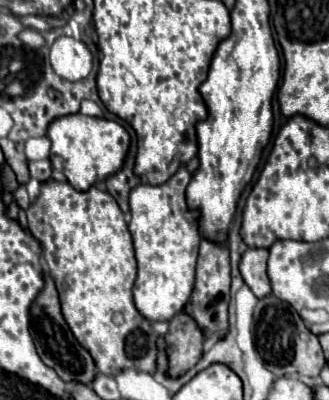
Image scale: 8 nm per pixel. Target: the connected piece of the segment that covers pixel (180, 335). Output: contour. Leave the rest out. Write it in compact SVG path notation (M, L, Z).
M178 313L176 317L170 319L168 323L168 333L166 333L166 353L168 353L168 377L180 377L184 375L190 367L196 365L196 361L202 355L202 345L204 345L204 335L194 323L184 313Z

